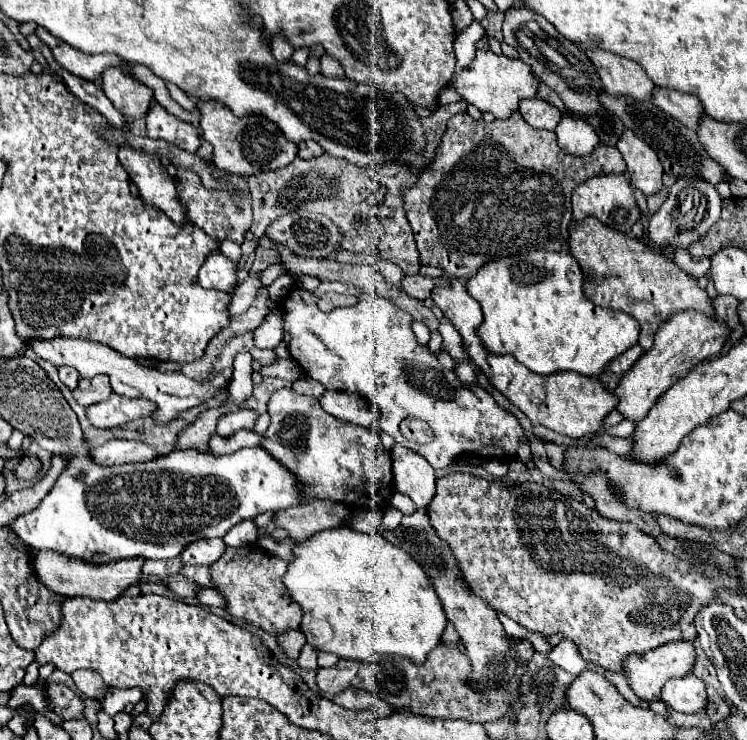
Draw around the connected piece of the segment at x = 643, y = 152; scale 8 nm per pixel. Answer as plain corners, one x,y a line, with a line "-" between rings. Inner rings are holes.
624,130
616,148
628,166
626,174
630,178
630,184
642,190
646,196
656,194
662,188
662,164
656,152
630,130

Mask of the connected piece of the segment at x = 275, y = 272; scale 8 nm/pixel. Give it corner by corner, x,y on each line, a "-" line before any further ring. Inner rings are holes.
272,264
272,266
268,266
266,268
266,272
262,274
262,285
265,287
270,286
280,274
290,274
290,272
286,272
286,270
282,270
282,266
278,266
278,264

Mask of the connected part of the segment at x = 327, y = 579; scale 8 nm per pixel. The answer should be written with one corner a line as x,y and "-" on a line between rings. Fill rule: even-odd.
348,526
322,530
304,542
296,542
292,556
294,558
288,562
288,570
284,574
284,588
292,602
302,608
304,618
300,630
316,650
364,662
377,662
379,654
406,656
418,664
424,662
428,652
438,646
448,620
434,586
422,582
428,580
428,576
422,566
408,556
408,552
392,546
380,534
356,532

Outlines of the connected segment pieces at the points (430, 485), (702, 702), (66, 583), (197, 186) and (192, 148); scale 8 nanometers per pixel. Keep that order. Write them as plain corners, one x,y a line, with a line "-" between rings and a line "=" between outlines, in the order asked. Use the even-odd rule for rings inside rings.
394,444
392,450
392,474
398,492
410,496
422,510
434,498
434,468
414,450
=
688,674
680,680
668,680
660,698
668,704
668,708
684,714
696,714
700,710
706,710
708,704
706,686
694,674
=
32,550
32,570
38,576
38,580
48,586
52,592
58,592
66,598
86,596
92,600
116,600
124,594
124,590
138,582
138,574
142,572
144,560
142,558
128,558
128,560
116,560
108,564
90,564
84,560
72,560
68,556
56,556
56,552
44,552
44,550
=
178,170
176,190
180,192
180,198
184,200
184,204
188,204
188,220
194,222
200,230
204,230
208,236
212,236
218,242
232,240
236,244
244,244
244,234
248,232
248,228
252,224
252,208
250,208
248,198
244,200
244,198
236,198
232,194
206,190
202,186
200,178
190,170
=
152,104
146,114
146,130
152,140
166,140
186,152
196,152
200,146
200,134
192,124
186,124
168,114
160,104

